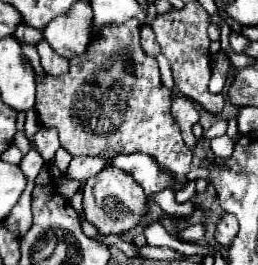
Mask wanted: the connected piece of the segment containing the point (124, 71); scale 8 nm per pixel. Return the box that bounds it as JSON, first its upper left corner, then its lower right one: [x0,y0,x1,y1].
[36,28,192,188]

